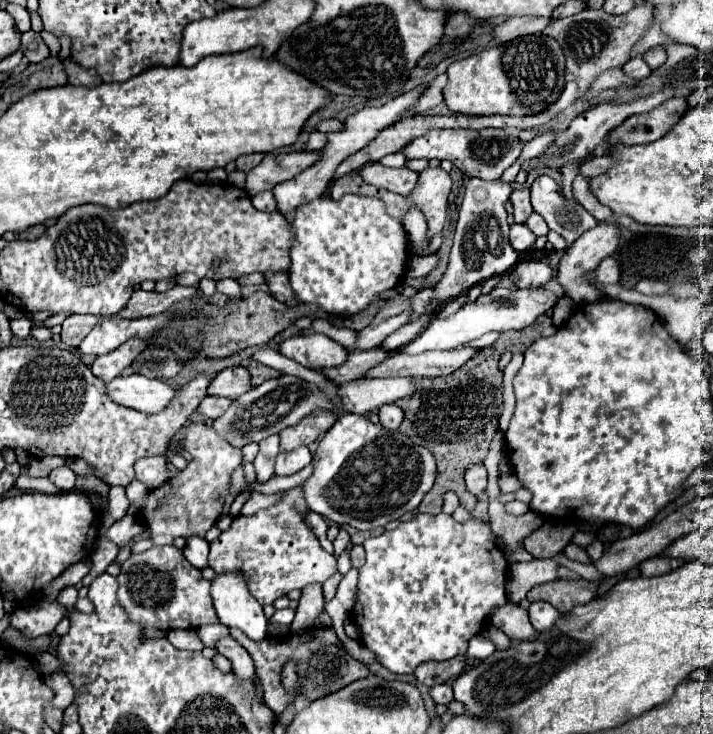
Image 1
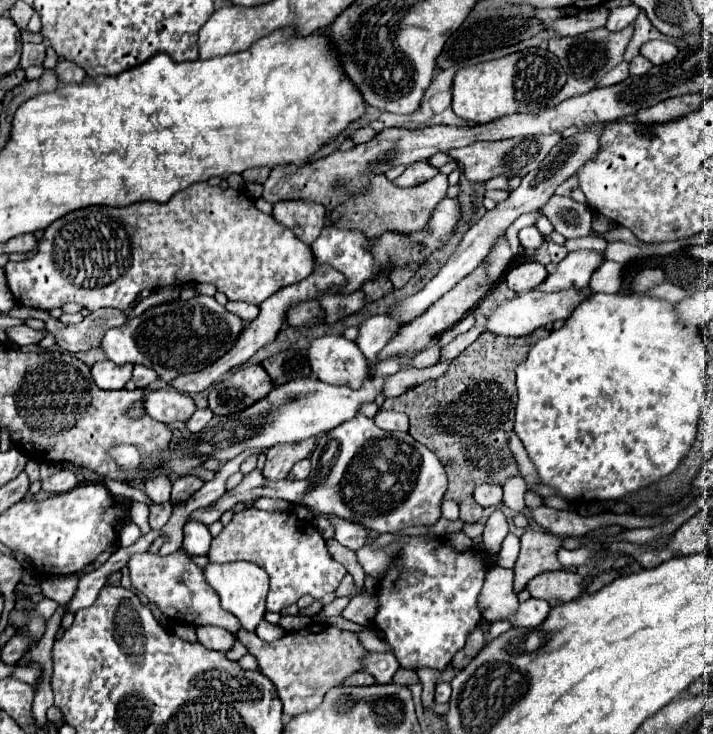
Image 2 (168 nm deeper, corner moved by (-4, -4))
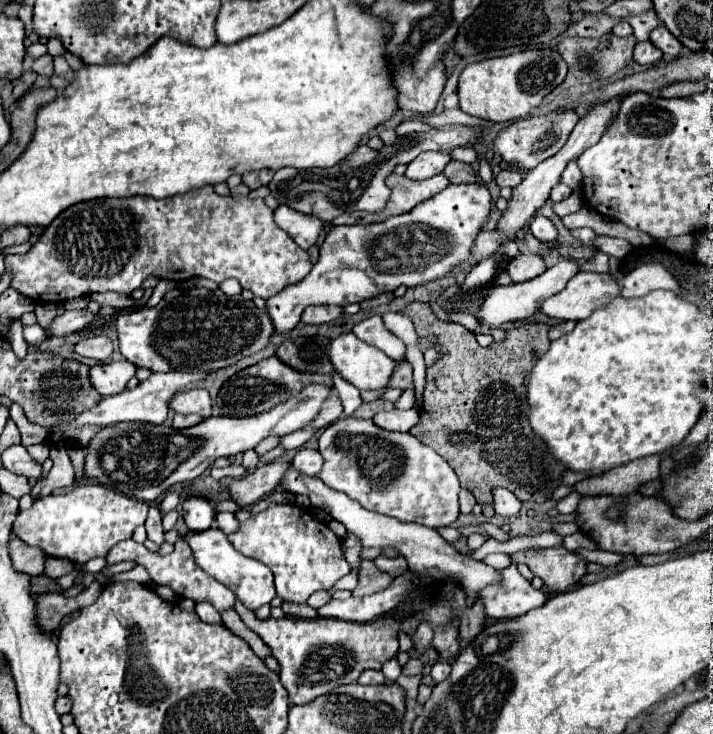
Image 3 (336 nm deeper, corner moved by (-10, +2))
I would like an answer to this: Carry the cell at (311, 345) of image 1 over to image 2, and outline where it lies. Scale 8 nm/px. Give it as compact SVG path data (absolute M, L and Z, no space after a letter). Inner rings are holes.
M323 336L309 346L309 364L313 374L327 384L349 384L349 388L361 388L361 380L369 376L369 360L359 346L343 336Z

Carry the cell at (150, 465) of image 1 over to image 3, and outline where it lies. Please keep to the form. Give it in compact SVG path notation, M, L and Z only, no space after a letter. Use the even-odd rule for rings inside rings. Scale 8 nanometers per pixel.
M171 488L171 490L167 490L167 494L165 494L165 498L163 498L159 510L161 510L161 512L167 512L167 510L177 508L177 504L179 504L179 492Z

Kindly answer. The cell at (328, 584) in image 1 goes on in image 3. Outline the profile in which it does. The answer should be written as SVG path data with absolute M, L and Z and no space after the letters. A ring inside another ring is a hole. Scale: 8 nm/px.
M363 560L363 562L359 564L357 576L359 576L359 584L357 584L357 588L353 590L353 596L375 594L375 592L387 588L389 582L391 582L389 574L381 572L371 560Z

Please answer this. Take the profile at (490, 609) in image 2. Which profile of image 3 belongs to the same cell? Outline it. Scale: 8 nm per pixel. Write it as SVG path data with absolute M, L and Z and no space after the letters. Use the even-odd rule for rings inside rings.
M293 466L291 470L287 470L287 478L285 482L281 484L285 490L293 492L293 494L307 494L309 500L311 500L311 506L314 508L322 508L331 516L335 518L337 522L341 522L349 534L355 534L361 542L361 546L365 548L383 548L383 546L393 546L401 552L401 556L409 562L409 570L416 574L416 576L422 580L419 583L420 588L426 588L427 586L436 584L439 580L445 580L445 578L453 578L457 582L461 582L461 586L465 588L467 592L467 598L469 602L475 600L479 596L479 592L491 584L499 584L501 580L501 574L497 568L493 566L487 566L485 562L479 562L479 560L473 560L461 552L457 552L449 542L445 542L437 530L433 528L425 528L425 526L419 526L419 524L403 524L395 518L389 518L389 516L383 516L383 514L375 514L367 508L363 508L359 502L347 498L347 494L339 494L335 490L327 490L327 486L323 486L323 482L317 482L317 478L311 478L311 476L305 476L305 474L295 474Z

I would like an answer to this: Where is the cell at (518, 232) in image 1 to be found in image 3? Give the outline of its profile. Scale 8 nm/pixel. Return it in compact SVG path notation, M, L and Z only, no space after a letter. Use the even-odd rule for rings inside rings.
M535 216L535 218L531 220L531 226L529 226L529 228L531 228L531 234L533 234L537 240L545 242L545 244L551 244L551 242L557 240L557 230L555 230L553 222L547 220L547 218L543 218L543 216Z

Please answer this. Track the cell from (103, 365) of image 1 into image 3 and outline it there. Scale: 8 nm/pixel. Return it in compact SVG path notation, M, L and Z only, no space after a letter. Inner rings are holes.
M127 360L97 364L91 368L91 382L101 396L119 394L127 386L127 382L135 376L135 370L137 366Z

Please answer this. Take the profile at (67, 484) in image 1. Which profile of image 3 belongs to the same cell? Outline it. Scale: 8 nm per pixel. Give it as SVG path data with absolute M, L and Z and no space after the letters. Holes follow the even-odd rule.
M51 446L51 460L53 460L51 472L45 478L39 478L31 490L33 498L49 496L51 492L65 488L65 486L71 486L75 482L75 470L71 466L71 460L67 456L65 446Z

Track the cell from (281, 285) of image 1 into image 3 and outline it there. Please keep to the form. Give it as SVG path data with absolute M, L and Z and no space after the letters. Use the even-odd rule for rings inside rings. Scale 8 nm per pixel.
M309 306L309 308L305 308L301 322L305 322L305 324L325 324L325 322L339 318L339 314L341 314L339 306Z

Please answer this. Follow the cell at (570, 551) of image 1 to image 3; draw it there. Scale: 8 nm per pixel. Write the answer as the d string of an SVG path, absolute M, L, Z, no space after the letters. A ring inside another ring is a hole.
M572 534L567 536L565 540L563 540L563 546L567 548L567 550L575 550L575 548L587 548L589 550L596 550L599 547L591 538L585 536L585 534Z

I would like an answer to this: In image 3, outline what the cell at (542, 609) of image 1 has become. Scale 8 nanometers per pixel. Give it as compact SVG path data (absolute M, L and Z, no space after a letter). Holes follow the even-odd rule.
M517 564L501 570L501 576L503 584L487 586L487 590L483 590L483 598L479 598L485 604L485 614L491 618L519 618L529 610L541 608L547 602L547 594L543 590L535 590L529 582L525 582L517 570Z

